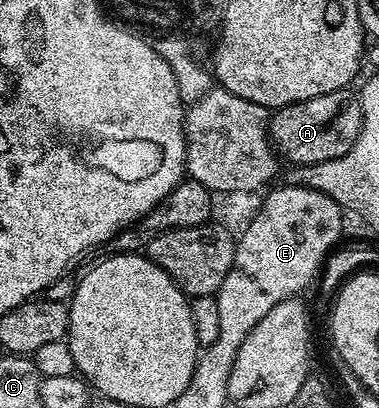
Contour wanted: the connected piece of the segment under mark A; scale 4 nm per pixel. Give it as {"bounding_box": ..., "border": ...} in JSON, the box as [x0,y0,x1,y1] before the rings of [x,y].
{"bounding_box":[268,90,361,167],"border":[[[352,90],[332,91],[307,101],[292,103],[286,107],[276,108],[268,120],[271,142],[282,160],[290,159],[297,167],[312,167],[314,163],[331,161],[343,157],[355,145],[361,132],[361,101]]]}

